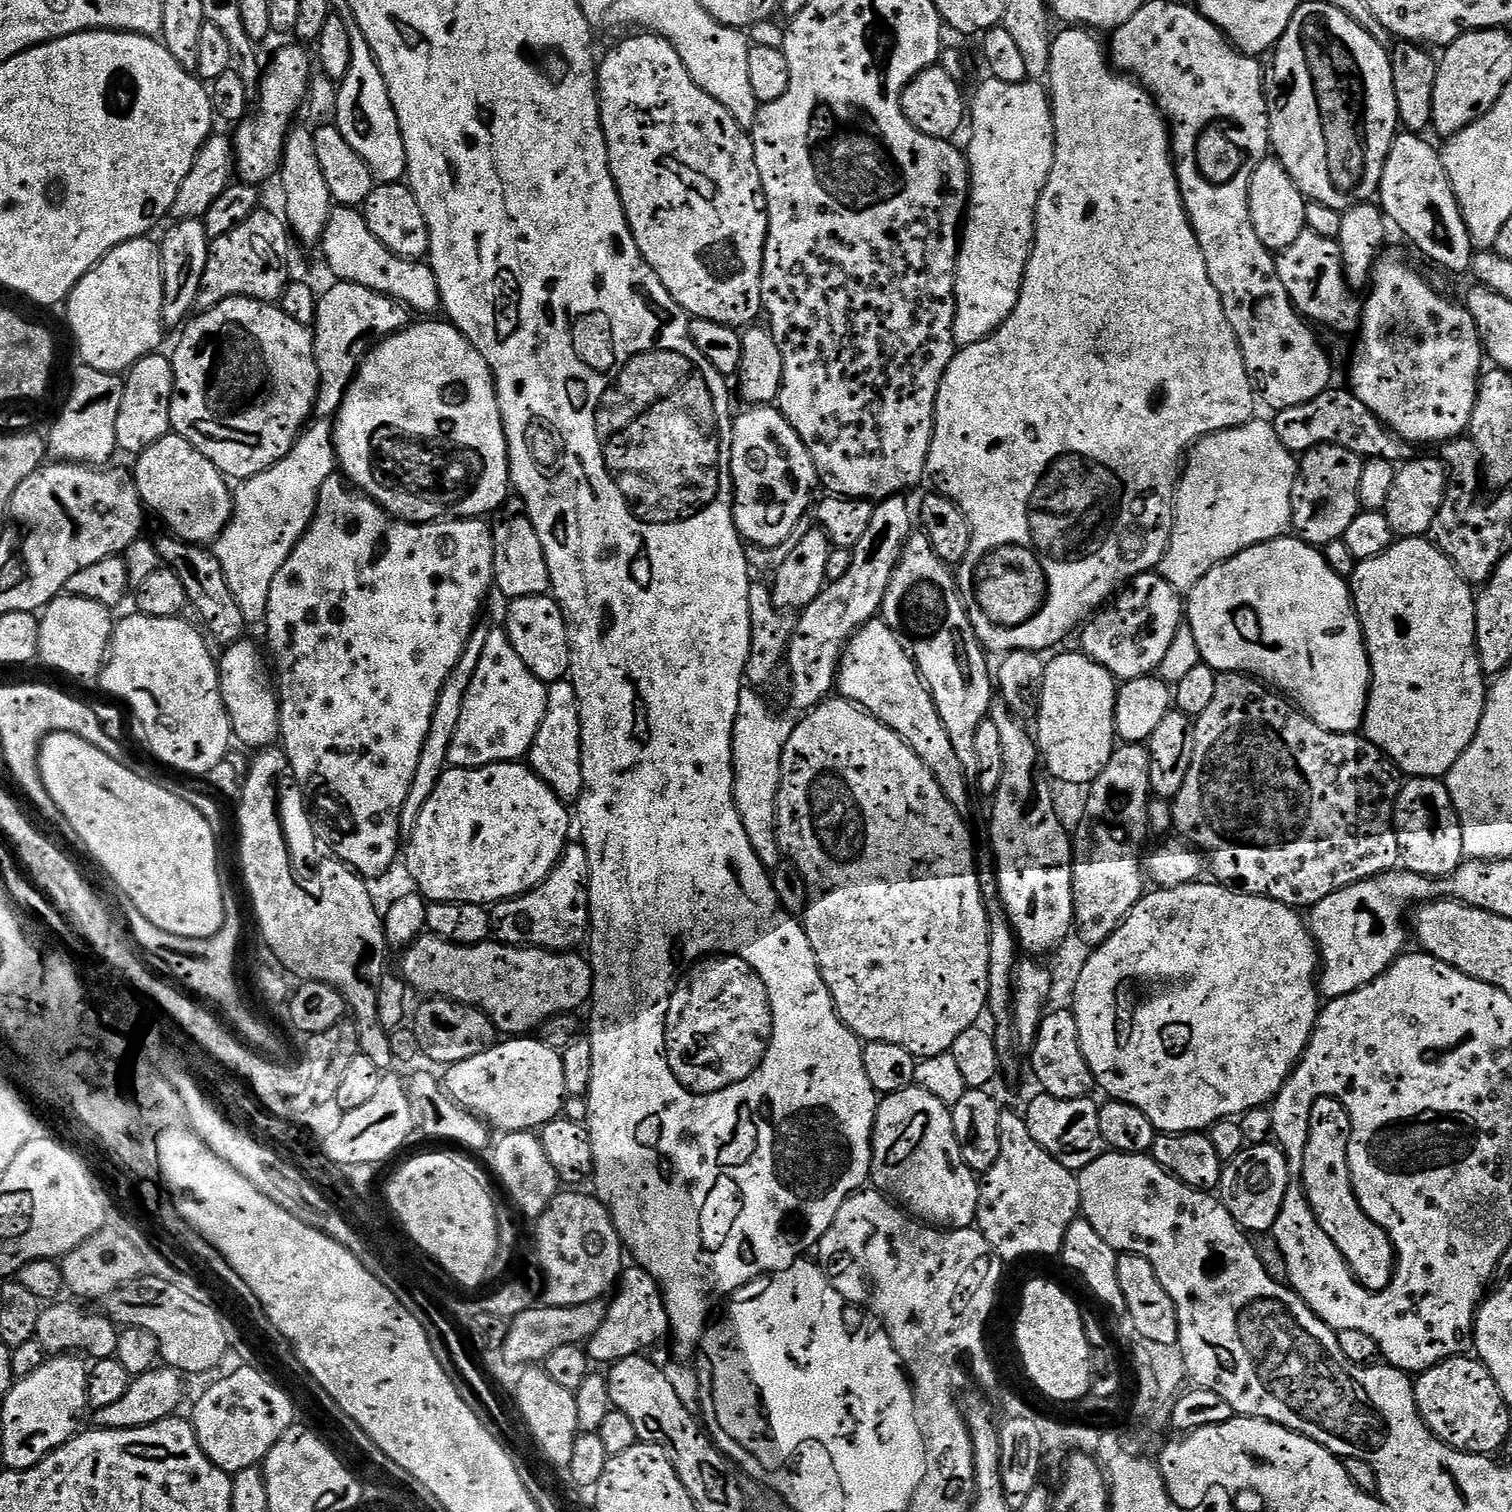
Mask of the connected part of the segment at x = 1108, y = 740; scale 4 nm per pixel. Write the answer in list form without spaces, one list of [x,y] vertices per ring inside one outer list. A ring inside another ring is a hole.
[[[1083,651],[1064,652],[1045,663],[1040,710],[1034,721],[1034,735],[1040,749],[1043,767],[1053,781],[1061,780],[1064,784],[1091,786],[1098,778],[1098,774],[1106,770],[1112,753],[1118,747],[1114,718],[1117,687],[1116,677],[1111,676],[1098,662],[1084,655]]]

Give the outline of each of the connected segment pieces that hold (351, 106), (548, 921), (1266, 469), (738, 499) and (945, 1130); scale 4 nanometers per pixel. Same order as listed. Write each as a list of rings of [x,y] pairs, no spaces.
[[[349,23],[350,70],[338,84],[338,110],[335,126],[346,142],[368,163],[369,170],[379,183],[395,184],[405,179],[408,171],[406,146],[402,142],[402,130],[398,126],[398,114],[394,114],[394,102],[390,102],[390,90],[376,56],[370,50],[370,42],[356,23]]]
[[[572,842],[564,849],[552,873],[537,888],[524,896],[502,900],[491,909],[492,930],[499,943],[509,946],[531,946],[549,950],[572,950],[585,943],[590,932],[588,887],[590,858],[583,843]]]
[[[1253,418],[1249,424],[1216,432],[1213,436],[1203,436],[1201,440],[1196,441],[1192,445],[1190,451],[1187,453],[1182,465],[1180,483],[1176,490],[1176,521],[1172,527],[1172,537],[1168,543],[1168,549],[1164,555],[1164,559],[1160,561],[1160,567],[1158,569],[1160,575],[1166,578],[1166,582],[1170,582],[1170,586],[1177,588],[1181,594],[1191,592],[1192,588],[1198,586],[1198,582],[1202,582],[1202,578],[1206,578],[1206,574],[1210,574],[1210,570],[1214,566],[1218,566],[1223,560],[1229,560],[1238,554],[1242,554],[1242,550],[1246,550],[1250,546],[1258,546],[1262,542],[1277,540],[1280,536],[1289,535],[1293,531],[1292,495],[1294,494],[1298,460],[1290,450],[1286,450],[1286,446],[1282,446],[1275,427],[1269,421],[1267,424],[1266,421],[1260,419]]]
[[[748,406],[743,410],[732,425],[732,513],[736,529],[749,545],[787,545],[797,535],[796,527],[812,504],[812,487],[818,484],[816,467],[802,438],[786,422],[779,407]]]
[[[913,1086],[906,1090],[898,1090],[894,1094],[884,1096],[877,1103],[876,1121],[872,1127],[870,1180],[879,1191],[903,1205],[913,1217],[941,1230],[971,1228],[976,1224],[981,1181],[977,1173],[973,1172],[970,1166],[966,1166],[962,1158],[962,1150],[954,1134],[949,1105],[943,1104],[920,1087]]]

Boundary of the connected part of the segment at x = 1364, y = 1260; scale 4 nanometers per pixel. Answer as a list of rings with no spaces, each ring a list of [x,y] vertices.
[[[1332,1096],[1316,1099],[1311,1108],[1308,1123],[1306,1150],[1302,1158],[1302,1182],[1308,1205],[1312,1207],[1318,1226],[1338,1246],[1342,1258],[1357,1282],[1366,1290],[1381,1292],[1390,1286],[1396,1270],[1396,1248],[1392,1239],[1362,1210],[1352,1185],[1348,1147],[1352,1124],[1348,1121],[1349,1112],[1340,1100]]]

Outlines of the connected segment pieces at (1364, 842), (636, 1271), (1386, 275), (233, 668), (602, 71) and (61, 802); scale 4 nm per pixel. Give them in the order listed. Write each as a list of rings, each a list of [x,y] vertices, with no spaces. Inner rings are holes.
[[[1225,672],[1217,675],[1216,681],[1218,687],[1214,690],[1214,698],[1210,701],[1210,706],[1206,710],[1202,710],[1200,716],[1195,717],[1196,737],[1194,738],[1194,762],[1190,762],[1190,774],[1186,774],[1186,782],[1182,782],[1182,790],[1178,790],[1176,799],[1171,801],[1172,813],[1174,814],[1174,822],[1176,823],[1174,832],[1181,841],[1187,842],[1191,847],[1199,850],[1207,857],[1206,864],[1212,868],[1211,879],[1215,883],[1221,884],[1223,888],[1230,888],[1233,892],[1241,892],[1247,896],[1265,896],[1271,900],[1277,900],[1283,904],[1288,904],[1297,910],[1311,910],[1315,904],[1322,902],[1322,898],[1326,898],[1330,894],[1334,894],[1338,890],[1342,890],[1351,884],[1357,884],[1363,880],[1373,880],[1375,876],[1381,876],[1383,872],[1391,872],[1401,863],[1400,847],[1398,846],[1398,838],[1396,837],[1396,827],[1392,825],[1392,815],[1396,809],[1396,799],[1400,793],[1402,783],[1401,773],[1395,764],[1389,760],[1388,755],[1378,746],[1374,746],[1363,735],[1353,734],[1350,732],[1331,732],[1330,730],[1322,730],[1322,726],[1318,726],[1312,721],[1307,714],[1301,712],[1295,704],[1289,702],[1283,695],[1277,694],[1271,687],[1265,686],[1261,681],[1245,676],[1242,672]]]
[[[639,1266],[625,1267],[618,1281],[616,1301],[607,1305],[608,1313],[592,1336],[586,1351],[593,1361],[611,1366],[617,1360],[647,1353],[660,1339],[669,1335],[668,1311],[664,1305],[664,1294],[660,1283]]]
[[[1387,256],[1377,259],[1370,281],[1372,293],[1362,304],[1358,329],[1360,341],[1356,344],[1352,369],[1348,372],[1348,380],[1352,383],[1349,384],[1350,391],[1400,439],[1413,446],[1440,446],[1467,433],[1486,364],[1482,337],[1463,303],[1455,304],[1439,296],[1422,273],[1415,272],[1406,261],[1396,256]]]
[[[245,638],[237,644],[227,645],[223,649],[224,657],[218,660],[220,669],[220,693],[224,698],[224,704],[228,708],[228,717],[232,723],[232,735],[237,741],[240,740],[248,748],[263,750],[273,747],[281,739],[280,735],[280,698],[274,687],[274,676],[264,665],[264,656],[256,644],[251,644],[251,639]]]
[[[636,34],[629,40],[621,42],[605,54],[604,60],[598,64],[598,91],[600,94],[600,128],[606,138],[608,165],[610,174],[616,183],[624,213],[628,219],[630,230],[638,242],[638,250],[642,258],[658,274],[658,282],[666,286],[670,298],[678,302],[678,306],[689,317],[697,320],[709,320],[722,323],[727,327],[743,330],[755,325],[762,316],[762,270],[764,269],[764,247],[768,241],[768,200],[762,190],[762,178],[758,178],[758,166],[754,162],[754,146],[751,135],[738,122],[734,122],[734,114],[722,106],[722,102],[714,102],[706,90],[702,90],[686,74],[686,66],[682,66],[682,58],[678,58],[678,50],[669,40],[659,34]]]
[[[69,732],[50,734],[40,745],[40,777],[50,794],[55,811],[60,811],[68,819],[69,826],[76,831],[77,838],[88,847],[89,854],[108,871],[109,878],[128,895],[128,900],[132,903],[131,907],[141,912],[151,924],[158,926],[158,930],[166,930],[182,938],[210,939],[218,934],[224,924],[224,895],[226,893],[226,888],[220,885],[220,864],[216,861],[217,829],[212,828],[210,822],[206,822],[206,818],[202,818],[202,814],[198,814],[198,810],[190,806],[190,802],[182,799],[179,791],[171,792],[170,789],[163,788],[162,785],[155,784],[154,781],[147,780],[144,776],[139,776],[134,769],[127,768],[126,765],[127,763],[112,757],[104,748],[96,748],[90,742]]]

